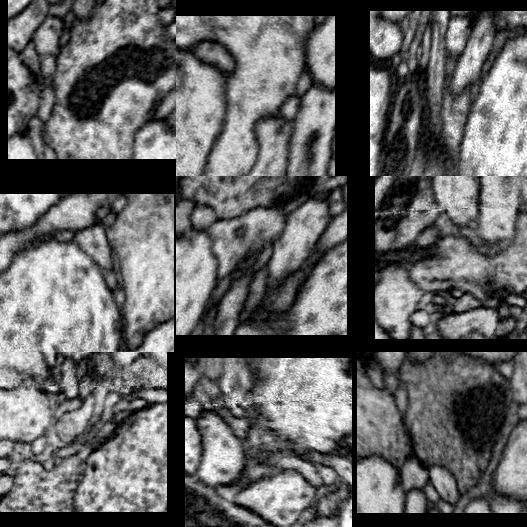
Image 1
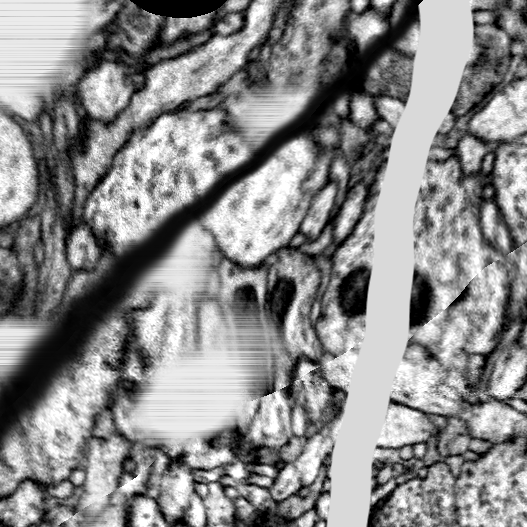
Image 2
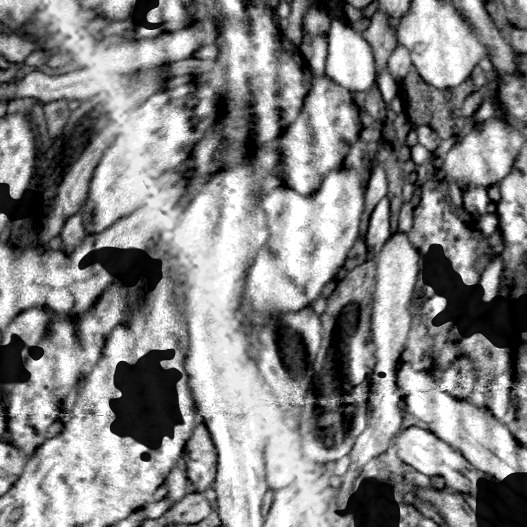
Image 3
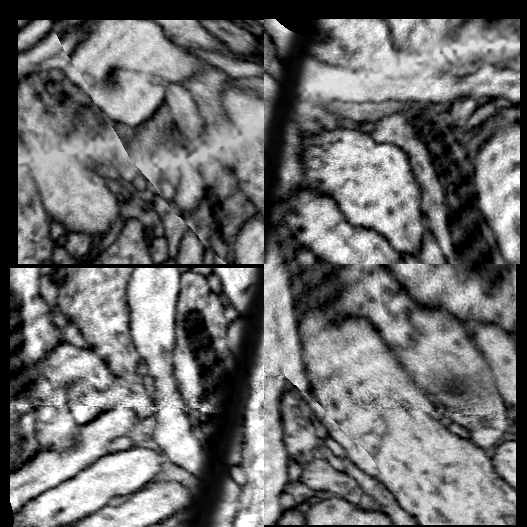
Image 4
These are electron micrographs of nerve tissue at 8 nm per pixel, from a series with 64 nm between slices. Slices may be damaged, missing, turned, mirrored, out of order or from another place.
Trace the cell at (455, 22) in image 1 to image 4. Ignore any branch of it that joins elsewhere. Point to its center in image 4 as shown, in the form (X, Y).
(431, 259)

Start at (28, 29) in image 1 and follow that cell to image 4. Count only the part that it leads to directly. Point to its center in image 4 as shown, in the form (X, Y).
(189, 257)

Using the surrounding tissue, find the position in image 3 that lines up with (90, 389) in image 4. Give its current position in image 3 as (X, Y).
(450, 371)

